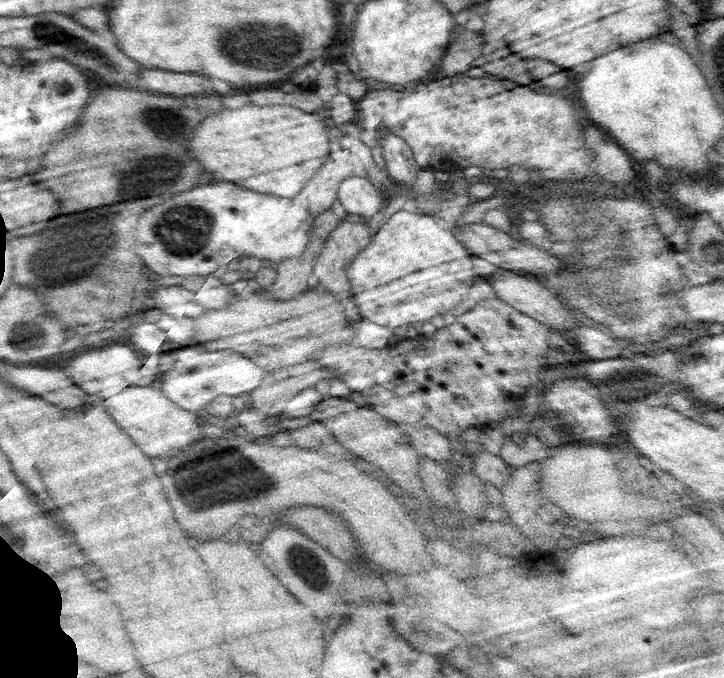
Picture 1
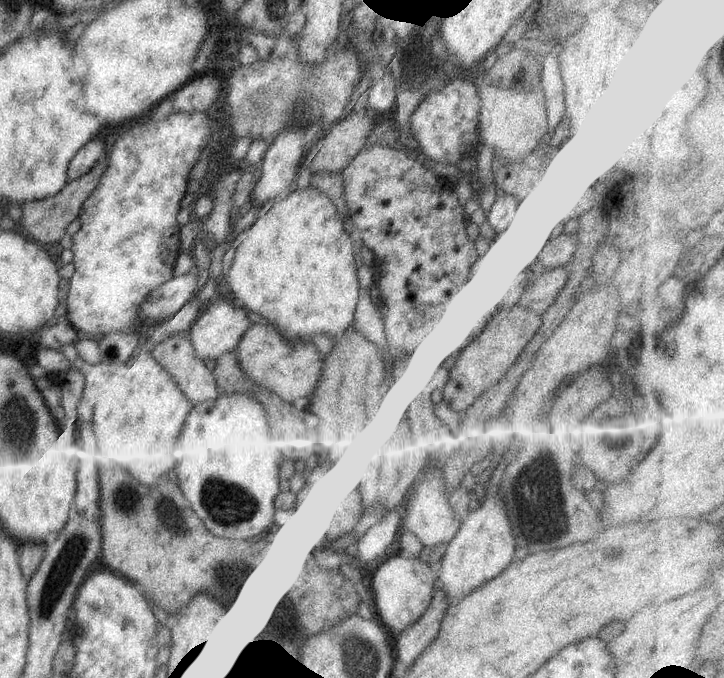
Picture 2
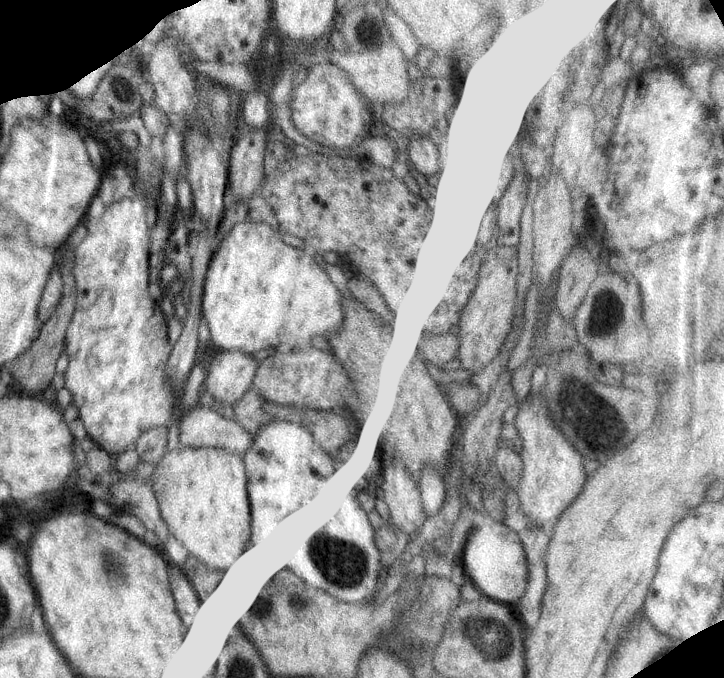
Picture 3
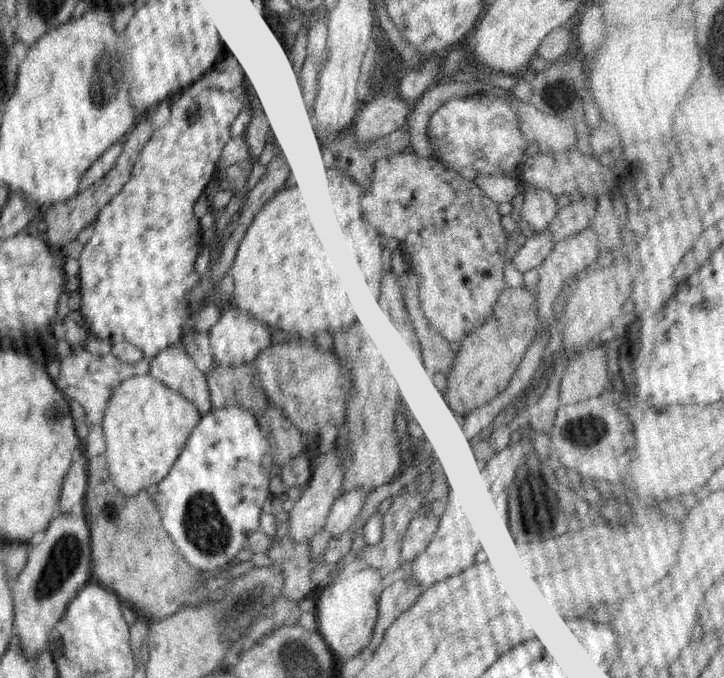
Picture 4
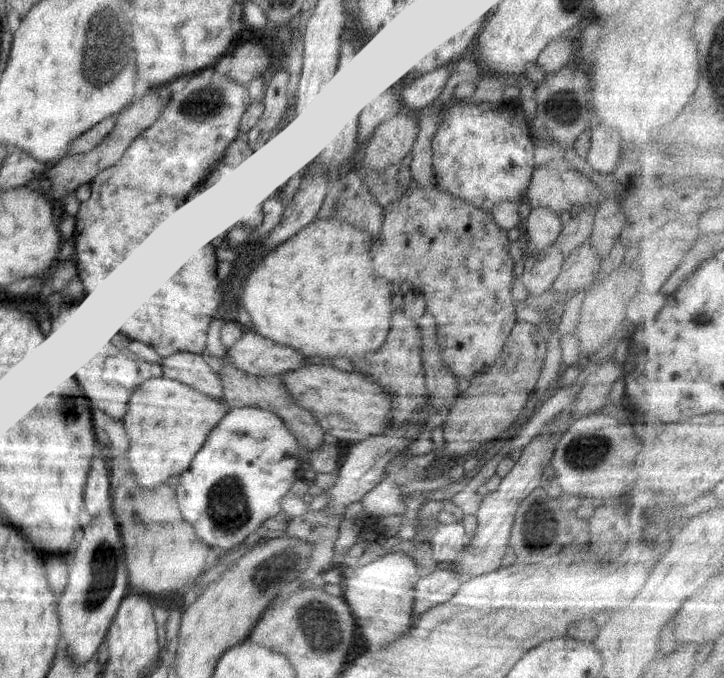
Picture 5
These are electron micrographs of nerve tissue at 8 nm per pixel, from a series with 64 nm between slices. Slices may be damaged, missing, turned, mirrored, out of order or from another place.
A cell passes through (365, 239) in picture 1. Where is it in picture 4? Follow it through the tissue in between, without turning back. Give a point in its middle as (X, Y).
(311, 387)

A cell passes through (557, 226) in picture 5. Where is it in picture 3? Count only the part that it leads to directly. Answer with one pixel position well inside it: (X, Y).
(425, 153)

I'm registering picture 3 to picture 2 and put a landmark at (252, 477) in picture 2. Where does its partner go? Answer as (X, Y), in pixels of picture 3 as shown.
(343, 526)

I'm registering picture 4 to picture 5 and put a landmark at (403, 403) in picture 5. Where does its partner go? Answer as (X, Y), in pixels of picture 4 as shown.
(376, 378)

